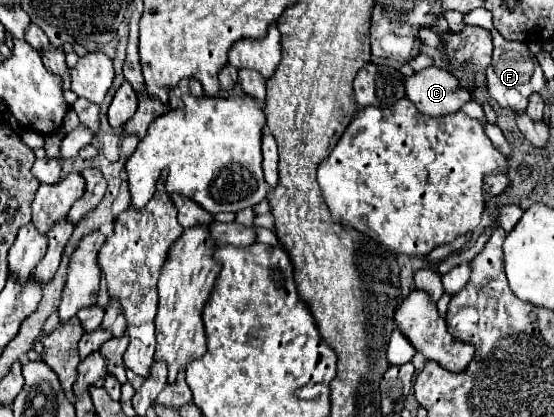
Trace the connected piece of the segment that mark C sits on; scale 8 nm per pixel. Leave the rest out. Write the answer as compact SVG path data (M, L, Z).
M428 67L406 77L406 97L418 111L430 117L454 113L472 99L450 71L438 67Z

